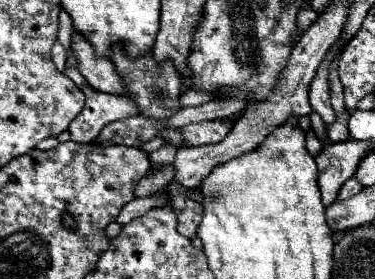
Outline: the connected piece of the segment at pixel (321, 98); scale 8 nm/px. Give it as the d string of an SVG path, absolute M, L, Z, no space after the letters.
M323 65L319 67L319 73L315 75L315 81L311 83L309 89L309 101L315 113L319 113L319 117L323 119L323 123L329 127L337 115L329 103L329 93L327 93L327 73L323 73Z

